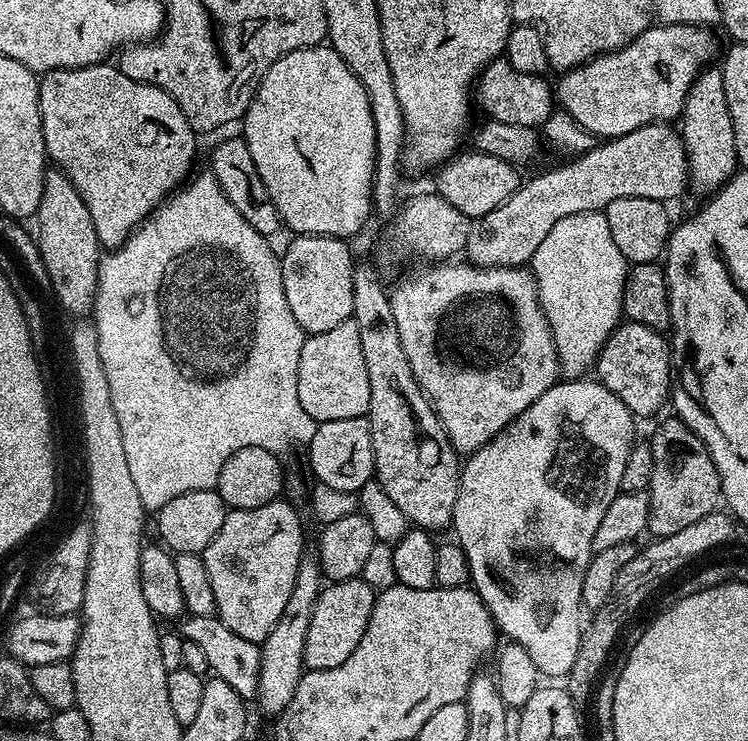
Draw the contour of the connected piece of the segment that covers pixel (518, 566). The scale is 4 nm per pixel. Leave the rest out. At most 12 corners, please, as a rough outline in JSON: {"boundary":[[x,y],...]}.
{"boundary":[[550,385],[463,461],[471,587],[541,677],[582,578],[634,417]]}

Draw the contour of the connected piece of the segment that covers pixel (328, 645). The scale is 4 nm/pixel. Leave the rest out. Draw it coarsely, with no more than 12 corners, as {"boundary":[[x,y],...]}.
{"boundary":[[361,578],[321,587],[305,669],[342,666],[362,642],[377,590]]}

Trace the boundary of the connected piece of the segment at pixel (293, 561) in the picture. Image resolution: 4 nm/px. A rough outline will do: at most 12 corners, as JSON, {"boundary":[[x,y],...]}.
{"boundary":[[284,501],[233,508],[203,552],[216,615],[260,644],[305,559]]}

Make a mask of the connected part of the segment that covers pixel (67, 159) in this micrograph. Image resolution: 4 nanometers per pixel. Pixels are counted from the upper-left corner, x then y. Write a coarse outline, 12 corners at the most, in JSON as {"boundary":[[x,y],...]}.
{"boundary":[[111,63],[39,77],[44,151],[115,250],[189,179],[178,102]]}

